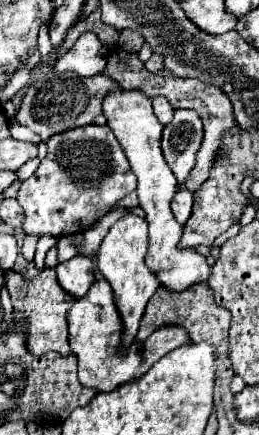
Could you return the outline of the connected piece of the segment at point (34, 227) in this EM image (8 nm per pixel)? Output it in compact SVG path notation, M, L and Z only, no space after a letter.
M84 126L52 136L48 154L34 176L22 182L18 202L24 208L26 234L68 236L96 224L120 198L136 188L128 158L108 126Z

